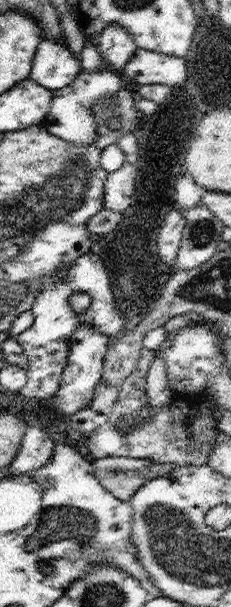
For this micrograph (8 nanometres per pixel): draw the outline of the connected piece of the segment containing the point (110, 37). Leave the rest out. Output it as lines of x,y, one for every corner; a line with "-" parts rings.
118,22
108,24
95,45
104,60
123,76
125,65
138,49
131,35

